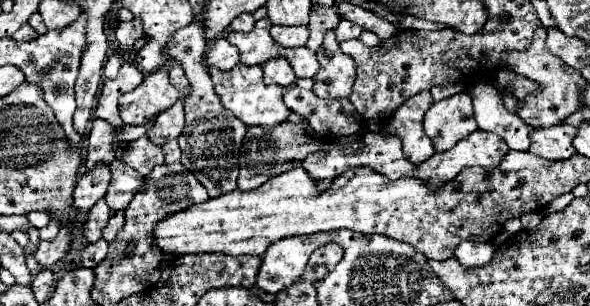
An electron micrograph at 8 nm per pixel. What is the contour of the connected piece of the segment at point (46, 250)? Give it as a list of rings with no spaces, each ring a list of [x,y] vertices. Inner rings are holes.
[[[62,227],[58,237],[52,241],[52,243],[38,243],[36,251],[34,251],[34,259],[42,265],[42,267],[52,267],[58,259],[62,259],[70,247],[70,241],[72,241],[72,235],[70,235],[70,229],[68,227]]]

